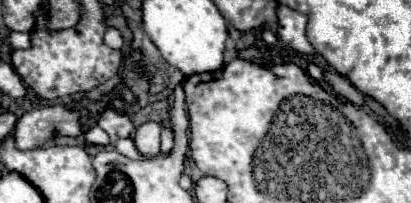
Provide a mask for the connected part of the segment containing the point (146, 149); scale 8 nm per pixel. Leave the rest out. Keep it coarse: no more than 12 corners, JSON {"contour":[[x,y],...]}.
{"contour":[[144,122],[134,144],[146,158],[160,154],[160,124]]}

